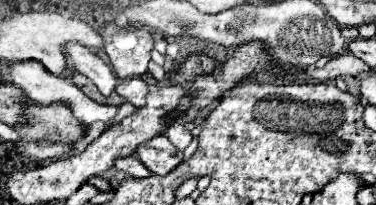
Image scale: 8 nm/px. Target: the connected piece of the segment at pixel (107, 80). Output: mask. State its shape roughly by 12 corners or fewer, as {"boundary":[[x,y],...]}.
{"boundary":[[67,45],[75,71],[89,77],[101,95],[111,95],[119,79],[87,47]]}

